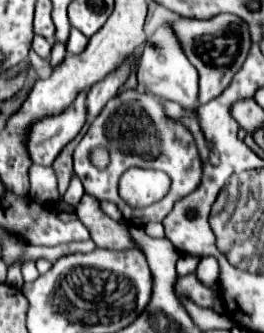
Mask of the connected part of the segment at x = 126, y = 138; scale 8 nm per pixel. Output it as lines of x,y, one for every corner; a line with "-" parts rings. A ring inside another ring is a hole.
138,85
136,89
124,89
114,99
110,99
108,105
102,109
102,113
92,121
88,133
84,135
84,139
78,143
78,147
74,151
74,173
80,177
86,193
100,201
102,199
114,201
118,205
118,209
122,211
124,221
130,225
136,225
136,227
144,227
150,221
162,221
172,211
172,205
178,199
192,193
202,179
202,159
200,159
200,153
198,153
196,141
194,141
194,135
190,133
190,129
184,123
170,119
158,97
152,99
152,103
148,103
148,107
142,107
140,95
150,95
150,93
146,93
142,89
142,85
-
96,147
106,149
110,155
110,163
106,169
98,169
90,161
90,153
-
130,167
160,169
166,175
170,175
172,185
170,185
168,195
148,207
126,205
122,201
122,197
118,195
118,181
120,181
122,173

